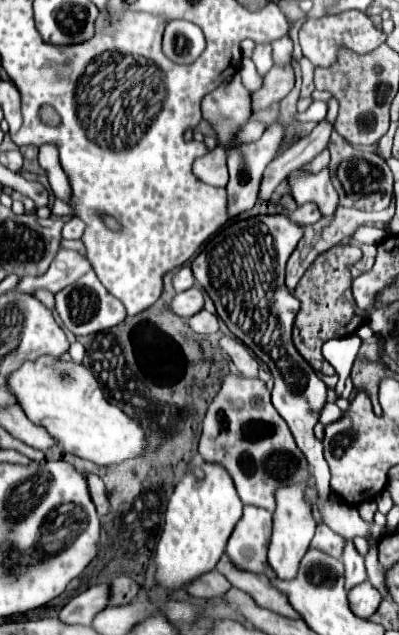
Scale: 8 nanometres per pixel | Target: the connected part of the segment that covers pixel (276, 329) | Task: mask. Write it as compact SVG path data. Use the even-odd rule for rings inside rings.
M261 215L247 221L235 221L207 241L203 251L193 259L191 269L197 283L213 299L217 315L225 321L231 333L249 345L255 355L269 365L275 379L273 405L287 421L297 447L303 451L311 465L317 483L317 509L321 521L345 539L369 535L381 539L383 529L375 523L363 521L355 507L331 501L329 467L323 459L321 443L313 433L313 427L319 421L319 411L327 401L327 387L315 375L313 367L293 347L291 333L295 315L299 311L299 301L285 285L285 265L301 237L303 229L297 229L297 225L293 225L293 221L283 215Z

